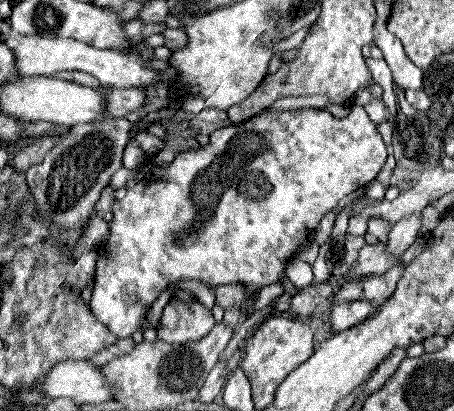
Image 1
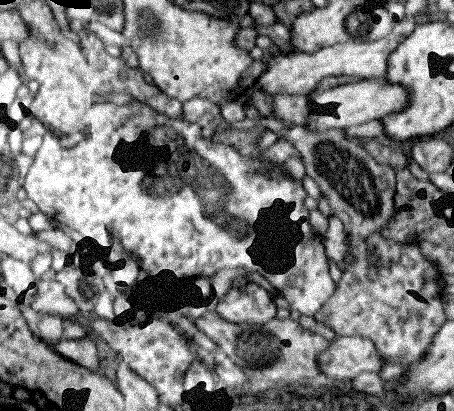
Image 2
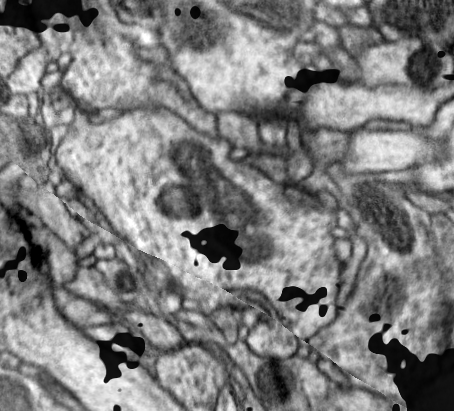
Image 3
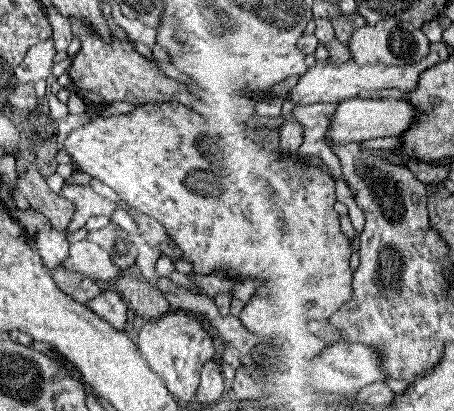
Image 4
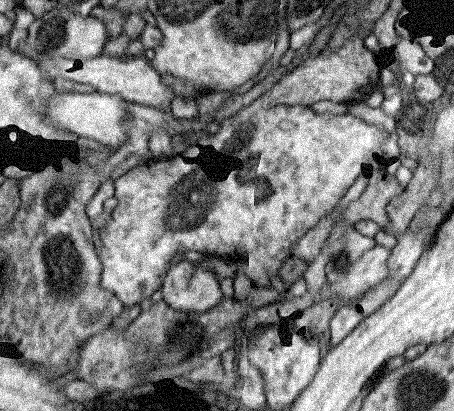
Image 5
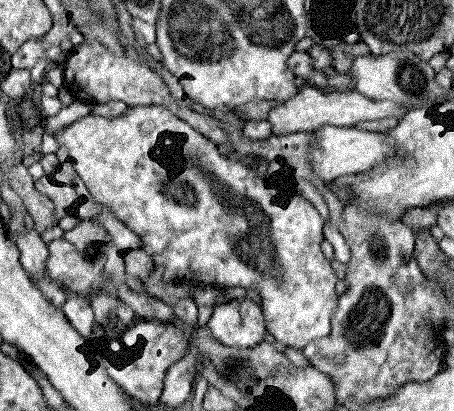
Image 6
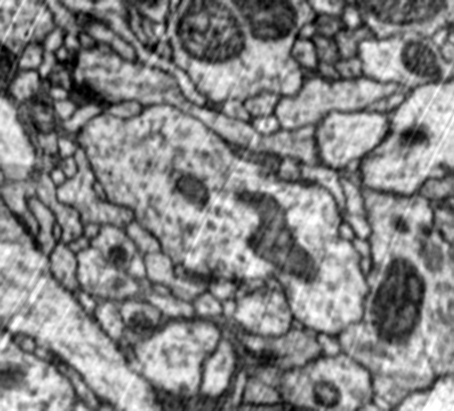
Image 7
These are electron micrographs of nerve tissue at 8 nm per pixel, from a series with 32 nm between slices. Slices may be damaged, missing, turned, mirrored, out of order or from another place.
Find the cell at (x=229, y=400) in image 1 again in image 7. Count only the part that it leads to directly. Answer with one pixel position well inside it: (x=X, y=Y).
(x=218, y=371)

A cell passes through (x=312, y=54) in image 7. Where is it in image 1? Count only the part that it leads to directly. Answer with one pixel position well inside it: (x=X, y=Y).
(x=175, y=40)

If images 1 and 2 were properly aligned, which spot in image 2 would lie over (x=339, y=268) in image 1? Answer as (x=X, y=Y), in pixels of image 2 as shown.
(x=84, y=304)

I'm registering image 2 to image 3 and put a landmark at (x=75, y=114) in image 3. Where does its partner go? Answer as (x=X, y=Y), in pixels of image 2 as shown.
(x=44, y=140)

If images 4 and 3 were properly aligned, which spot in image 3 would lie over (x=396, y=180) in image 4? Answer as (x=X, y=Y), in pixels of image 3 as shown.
(x=401, y=211)

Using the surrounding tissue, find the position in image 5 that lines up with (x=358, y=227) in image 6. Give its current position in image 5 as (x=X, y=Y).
(x=76, y=184)

